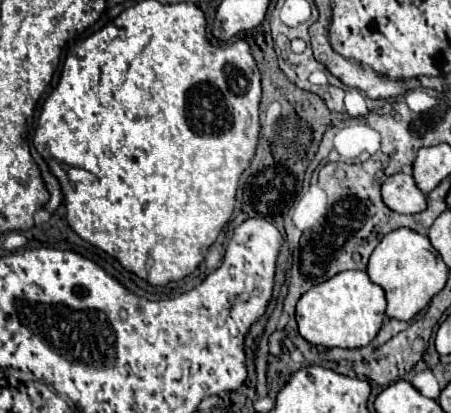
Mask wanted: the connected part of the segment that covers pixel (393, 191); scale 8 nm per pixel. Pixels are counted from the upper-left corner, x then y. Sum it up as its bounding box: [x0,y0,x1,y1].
[381,173,427,213]

